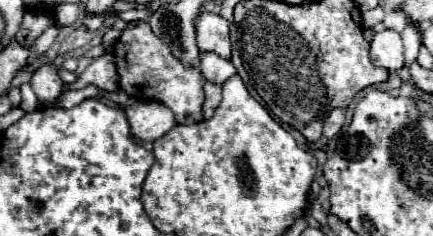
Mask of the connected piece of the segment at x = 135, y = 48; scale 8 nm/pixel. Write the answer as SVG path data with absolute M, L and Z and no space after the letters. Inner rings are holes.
M143 23L135 29L125 29L123 35L115 41L115 63L117 63L117 71L119 71L119 87L123 91L127 91L131 97L135 99L155 99L163 105L167 105L173 113L175 113L175 119L177 123L185 123L185 121L191 121L191 123L197 123L203 119L203 113L201 113L201 107L203 107L203 101L205 101L205 91L203 91L203 77L201 77L201 71L197 67L185 67L173 53L171 49L151 31L151 25L149 23Z

